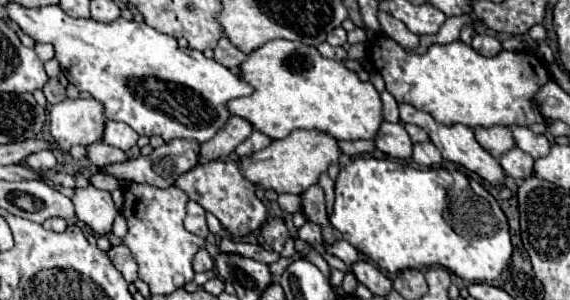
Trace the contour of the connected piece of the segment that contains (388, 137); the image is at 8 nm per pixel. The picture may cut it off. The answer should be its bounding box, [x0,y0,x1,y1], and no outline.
[375,121,411,159]

